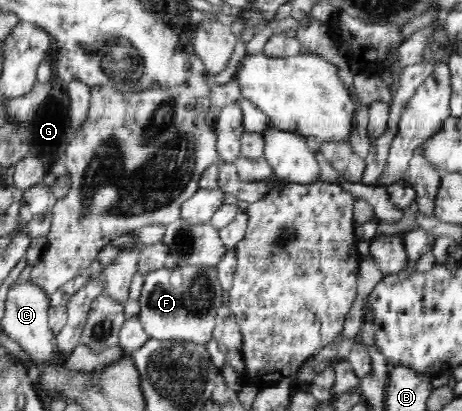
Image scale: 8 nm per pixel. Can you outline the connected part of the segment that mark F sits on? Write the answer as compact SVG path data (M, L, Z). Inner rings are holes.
M176 266L175 269L162 267L152 270L144 277L144 287L140 296L140 314L136 318L150 339L166 341L194 342L204 346L212 340L218 308L221 308L223 289L216 266L214 268Z

